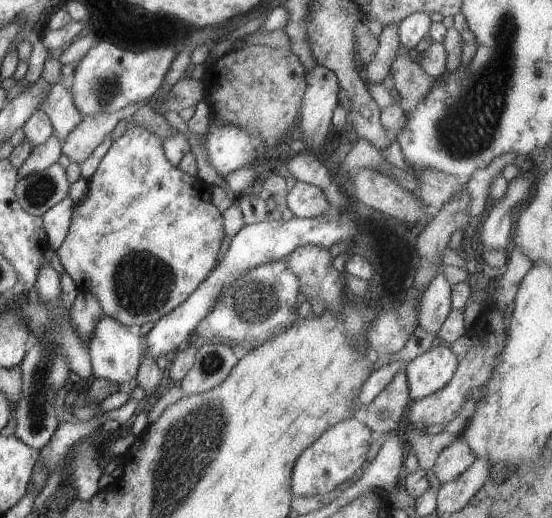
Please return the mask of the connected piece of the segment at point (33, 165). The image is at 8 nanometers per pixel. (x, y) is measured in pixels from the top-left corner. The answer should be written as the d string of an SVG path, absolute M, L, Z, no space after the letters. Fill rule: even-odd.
M53 133L43 145L35 146L29 158L16 171L16 179L23 179L35 171L42 171L51 165L58 164L58 160L63 154L63 144Z

